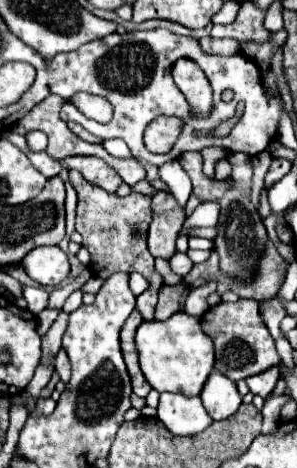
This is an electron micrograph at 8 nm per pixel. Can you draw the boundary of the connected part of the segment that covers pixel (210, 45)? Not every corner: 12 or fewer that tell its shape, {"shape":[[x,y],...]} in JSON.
{"shape":[[204,37],[199,44],[212,54],[234,54],[238,42],[230,38]]}

